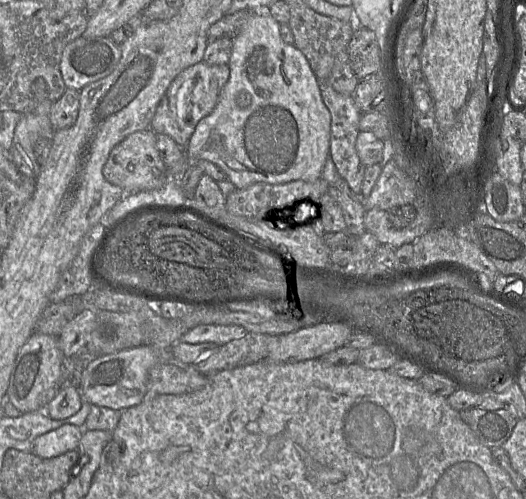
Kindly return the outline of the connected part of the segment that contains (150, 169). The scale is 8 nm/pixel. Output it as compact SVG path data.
M151 128L128 135L110 152L103 167L104 177L121 187L125 194L161 188L169 180L169 169L157 148L157 134Z

